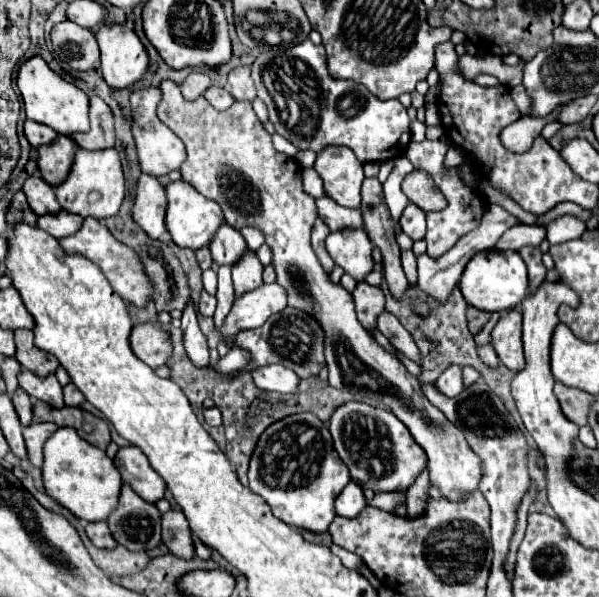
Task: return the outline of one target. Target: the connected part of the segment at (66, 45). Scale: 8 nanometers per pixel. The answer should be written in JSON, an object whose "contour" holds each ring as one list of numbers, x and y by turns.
{"contour":[[71,20,53,26,51,44,55,54,73,70,91,70,99,64,95,34]]}

